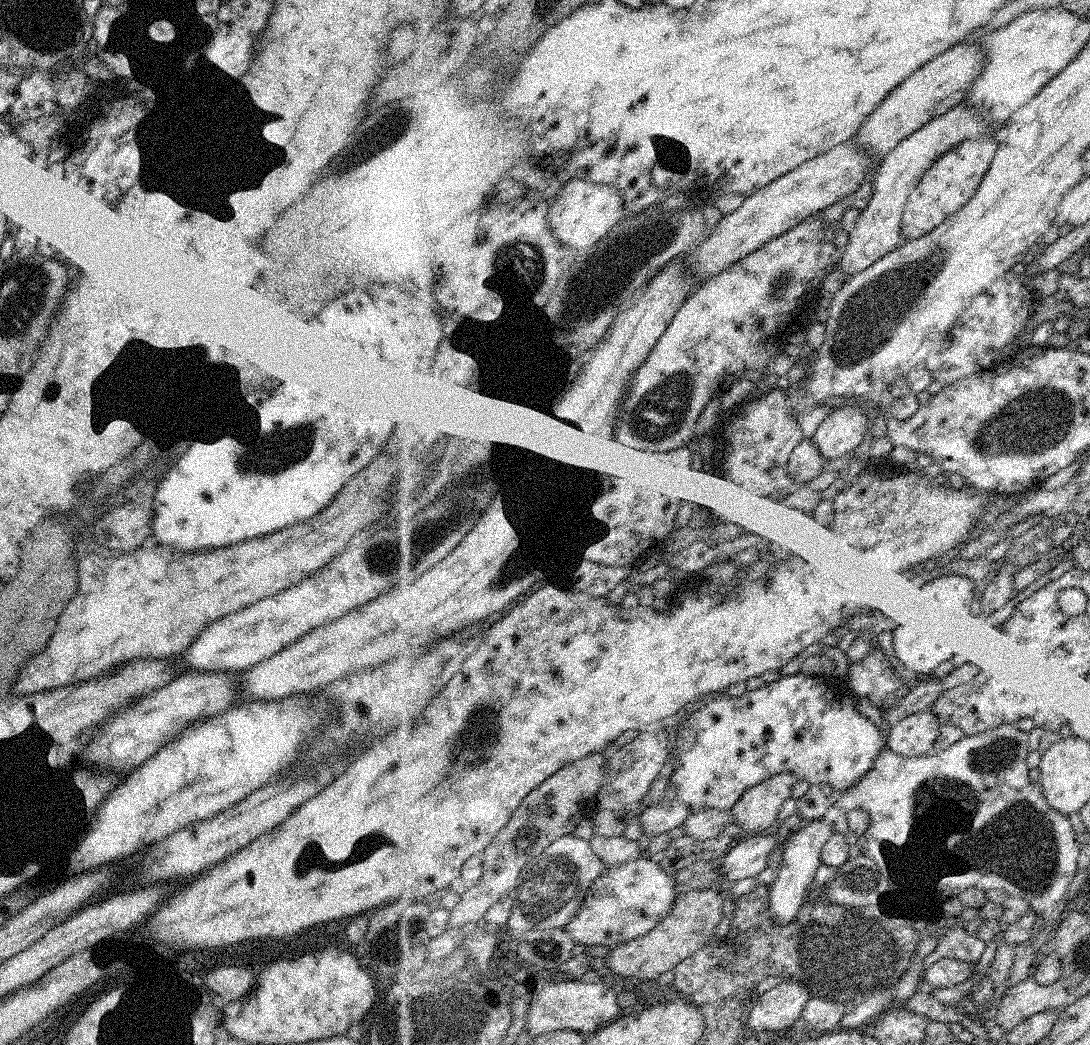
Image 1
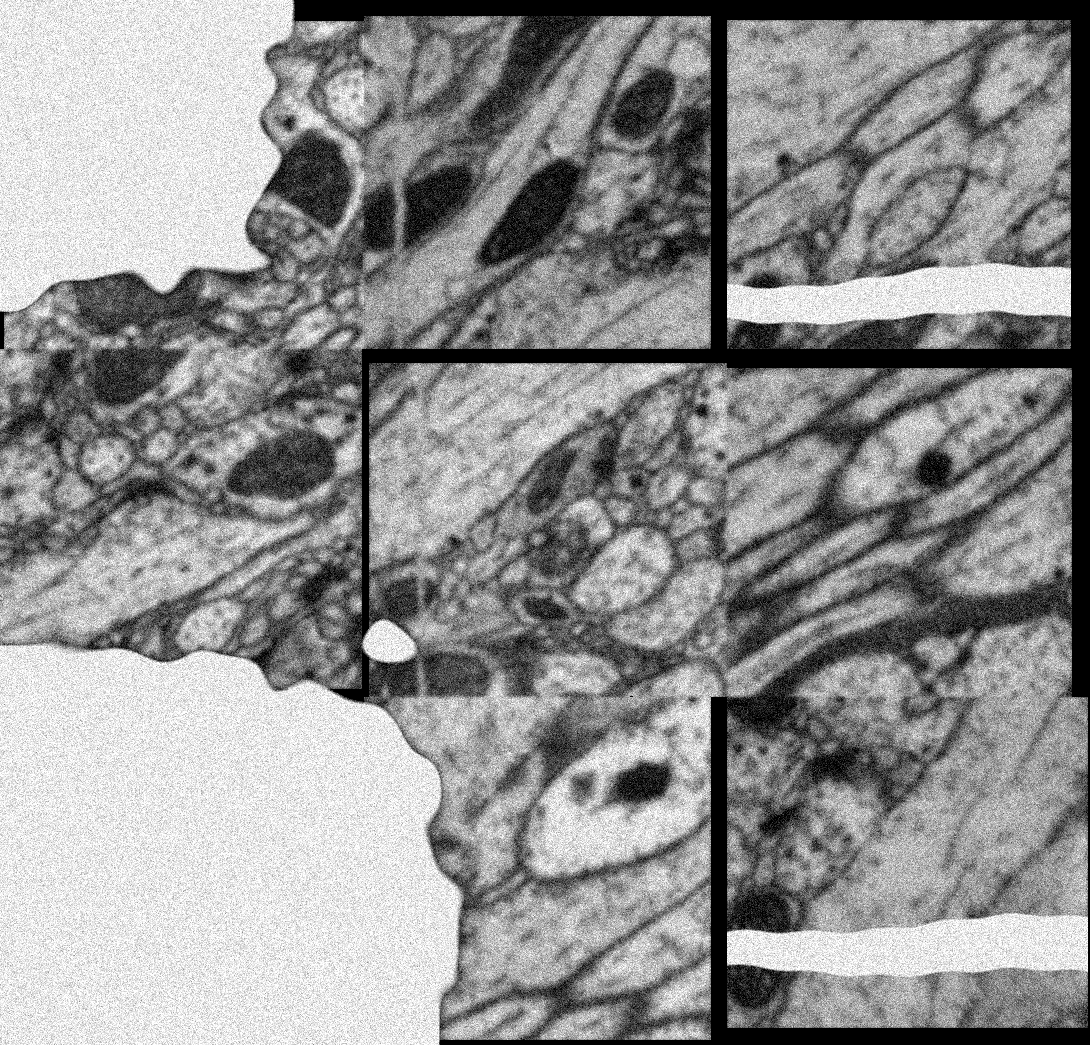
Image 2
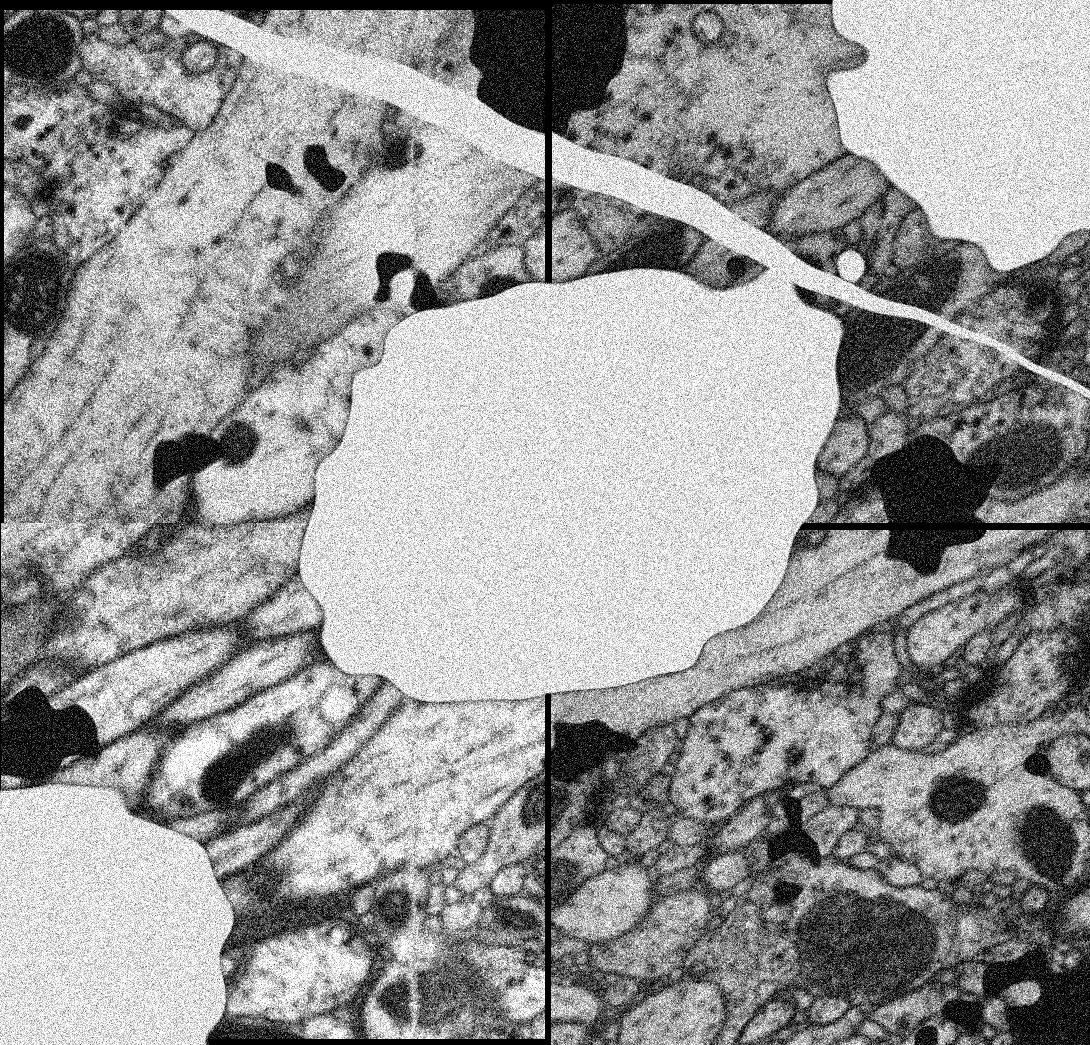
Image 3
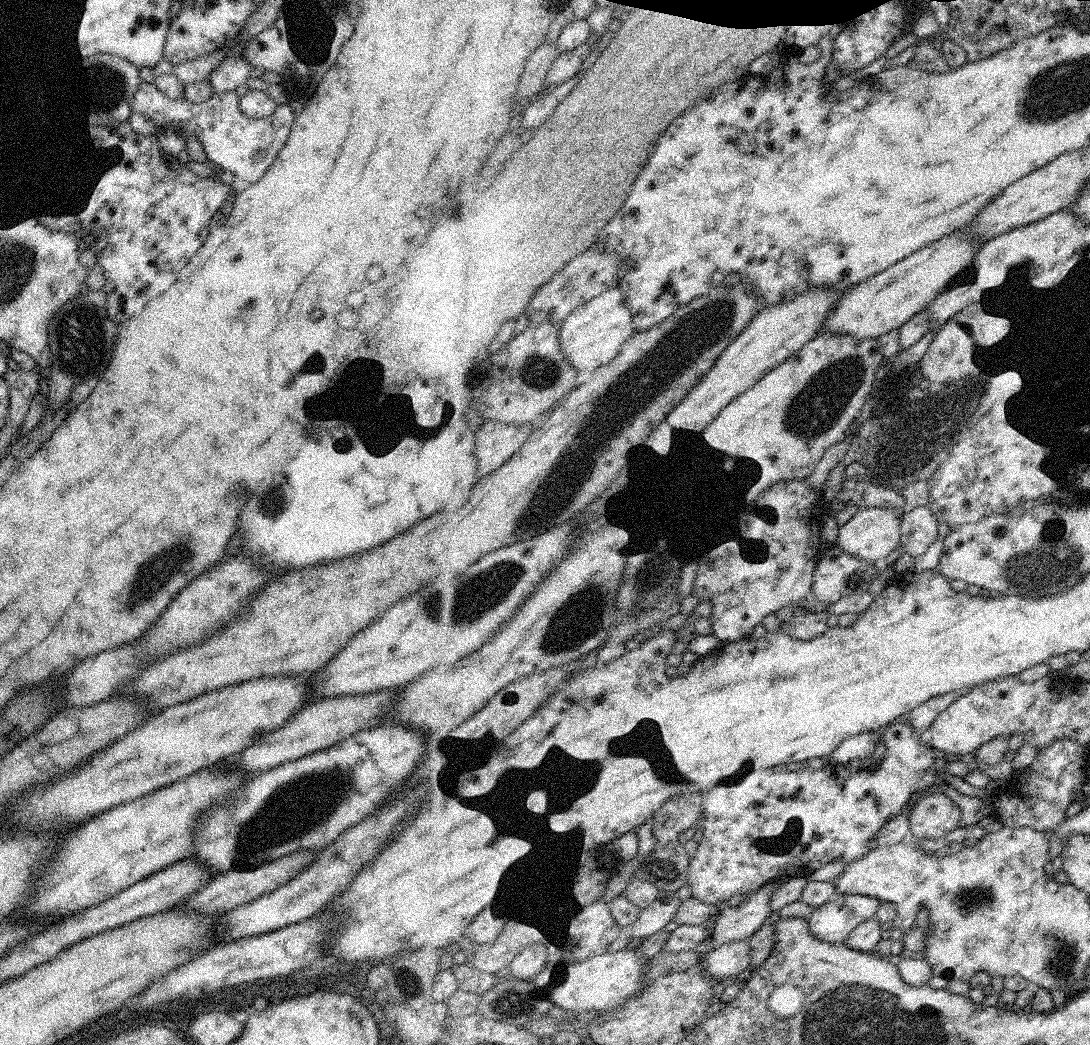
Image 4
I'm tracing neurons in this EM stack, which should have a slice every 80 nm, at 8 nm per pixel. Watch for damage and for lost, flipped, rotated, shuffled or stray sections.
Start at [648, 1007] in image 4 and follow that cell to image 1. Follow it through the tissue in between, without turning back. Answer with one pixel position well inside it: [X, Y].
[690, 927]

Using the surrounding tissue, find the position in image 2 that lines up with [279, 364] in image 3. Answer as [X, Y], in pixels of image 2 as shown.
[624, 716]

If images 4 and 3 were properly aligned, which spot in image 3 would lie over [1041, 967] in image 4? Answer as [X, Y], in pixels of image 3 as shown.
[1032, 860]

